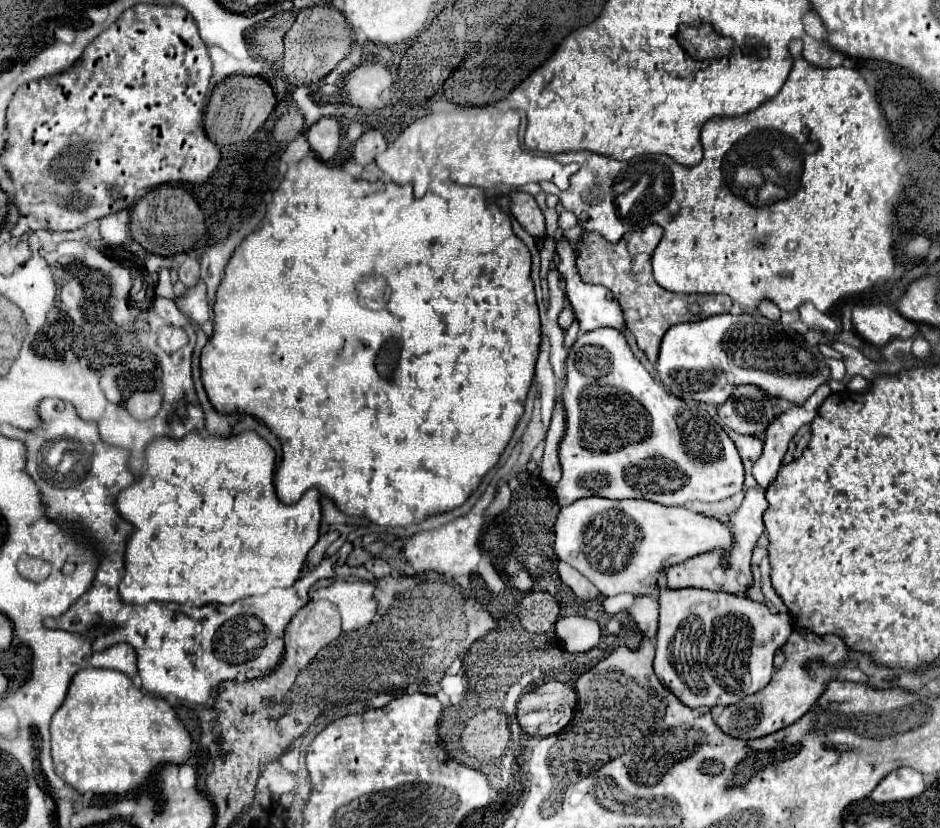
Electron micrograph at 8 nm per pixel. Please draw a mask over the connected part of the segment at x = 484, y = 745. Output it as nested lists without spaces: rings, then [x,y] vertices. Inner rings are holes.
[[[488,709],[466,723],[462,747],[468,755],[484,761],[492,755],[502,755],[510,741],[508,717],[496,709]]]

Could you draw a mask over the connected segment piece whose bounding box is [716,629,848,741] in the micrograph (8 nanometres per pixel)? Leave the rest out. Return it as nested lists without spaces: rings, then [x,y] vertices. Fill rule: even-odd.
[[[794,629],[792,635],[788,637],[786,645],[786,663],[776,669],[772,675],[772,681],[766,685],[766,689],[758,691],[752,697],[742,699],[736,705],[726,707],[718,717],[716,725],[730,737],[738,739],[758,739],[766,737],[770,733],[776,733],[792,723],[796,723],[822,695],[826,683],[842,669],[848,649],[844,641],[836,635],[826,635],[826,637],[816,637],[812,633],[804,633]]]

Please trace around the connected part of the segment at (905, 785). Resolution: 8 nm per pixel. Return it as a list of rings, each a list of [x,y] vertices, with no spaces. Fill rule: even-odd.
[[[900,767],[878,783],[878,787],[872,791],[872,799],[876,803],[906,801],[918,797],[922,791],[924,791],[922,775],[910,767]]]

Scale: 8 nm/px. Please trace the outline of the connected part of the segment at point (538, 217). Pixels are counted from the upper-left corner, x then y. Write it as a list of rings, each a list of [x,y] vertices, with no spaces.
[[[512,191],[510,193],[510,211],[532,237],[544,237],[546,235],[544,215],[530,193]]]

